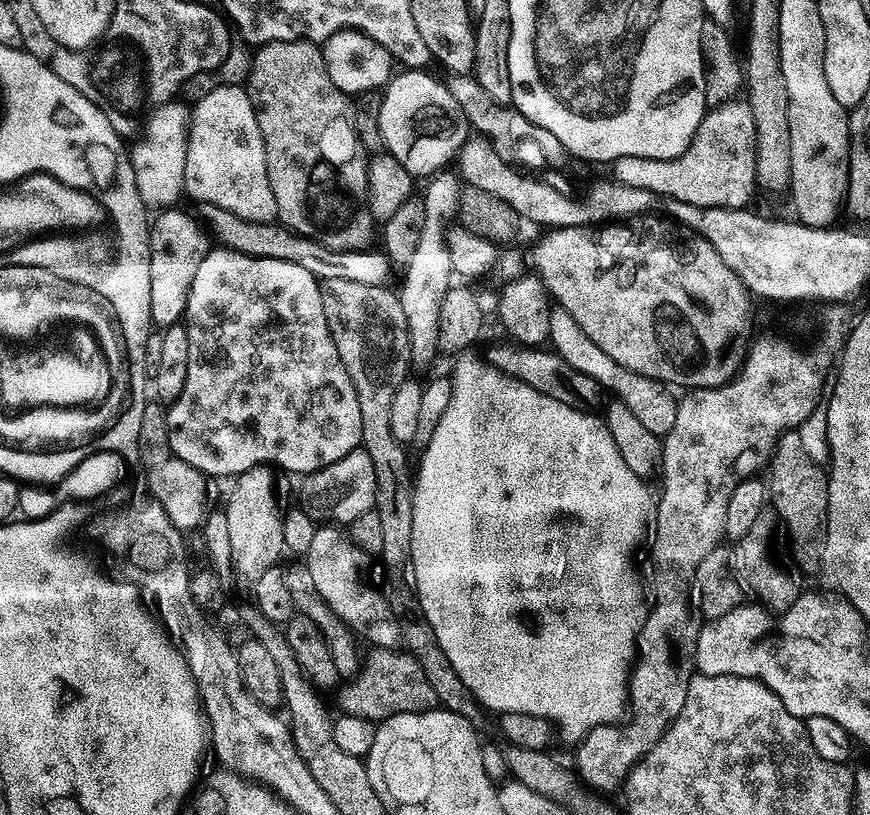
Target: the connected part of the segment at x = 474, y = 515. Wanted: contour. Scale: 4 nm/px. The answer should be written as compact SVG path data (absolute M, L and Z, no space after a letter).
M468 358L457 359L456 369L450 372L452 393L446 414L442 414L430 442L423 445L420 473L414 476L412 561L420 605L437 635L438 646L449 658L450 666L465 684L472 700L485 704L495 714L534 714L554 722L559 739L561 736L566 743L576 746L590 730L623 721L626 716L628 681L638 656L636 635L642 630L649 609L646 588L640 585L632 555L653 527L657 501L653 493L652 496L648 493L642 477L626 466L622 454L618 454L618 446L614 446L614 438L610 438L607 423L601 417L599 420L599 415L579 412L566 406L566 402L538 394L534 386L526 386L500 372L487 359L464 359Z

